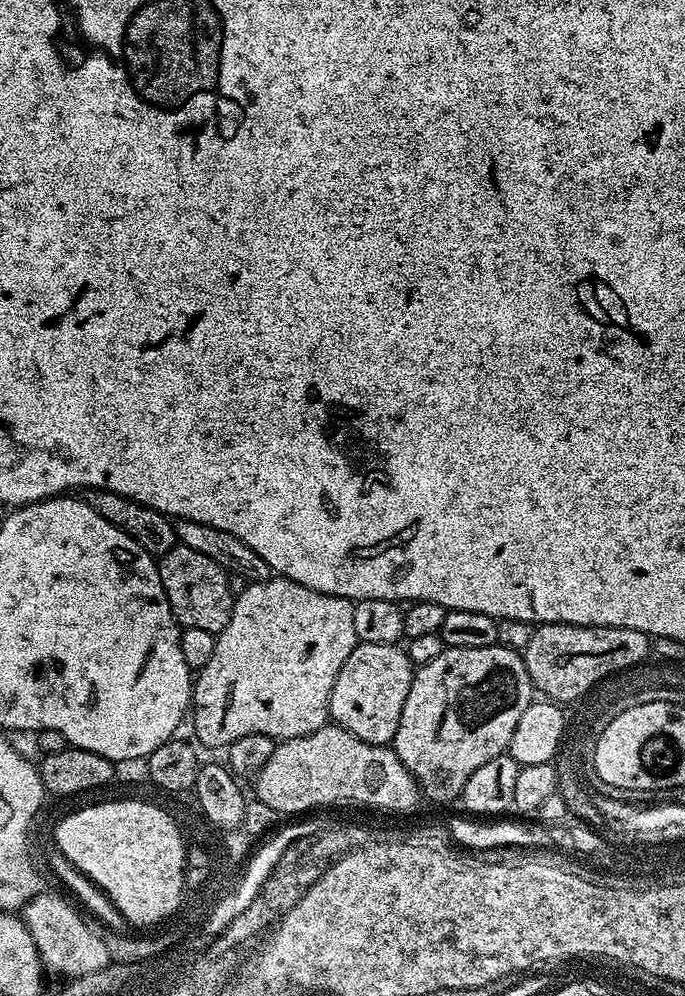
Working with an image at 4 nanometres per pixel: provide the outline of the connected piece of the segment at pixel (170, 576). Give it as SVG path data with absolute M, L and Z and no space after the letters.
M177 543L165 556L159 557L158 567L170 610L181 629L193 628L218 634L230 622L234 590L228 584L229 573L218 567L206 554L190 550Z

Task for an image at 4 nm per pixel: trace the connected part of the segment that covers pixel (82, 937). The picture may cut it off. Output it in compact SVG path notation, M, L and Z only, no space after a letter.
M41 890L22 909L24 925L26 930L30 930L30 938L34 938L34 946L45 969L49 973L57 972L60 976L66 976L65 978L77 978L88 972L100 971L110 963L105 937L95 936L88 929L87 922L76 913L77 905L72 904L67 904L62 897L55 896L48 890Z

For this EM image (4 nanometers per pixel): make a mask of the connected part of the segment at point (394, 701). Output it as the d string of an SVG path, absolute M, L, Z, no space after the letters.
M357 643L334 682L328 707L331 719L362 742L391 745L402 718L402 706L406 706L406 694L410 694L413 675L412 659L403 647Z

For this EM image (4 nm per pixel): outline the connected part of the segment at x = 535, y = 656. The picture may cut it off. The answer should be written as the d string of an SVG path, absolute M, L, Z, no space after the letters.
M541 624L522 651L524 665L532 679L533 689L556 702L561 698L560 687L568 688L564 696L576 700L584 688L609 674L619 674L623 668L632 668L650 656L650 637L645 632L625 628L599 628L577 624Z

